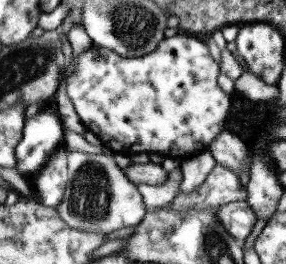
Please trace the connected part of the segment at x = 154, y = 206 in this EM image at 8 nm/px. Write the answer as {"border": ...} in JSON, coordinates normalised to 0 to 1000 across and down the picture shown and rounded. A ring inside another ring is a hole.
{"border":[[[612,633],[601,648],[584,652],[584,667],[587,678],[552,705],[472,697],[483,727],[493,735],[507,803],[524,807],[566,792],[626,731],[633,686],[629,633]]]}

